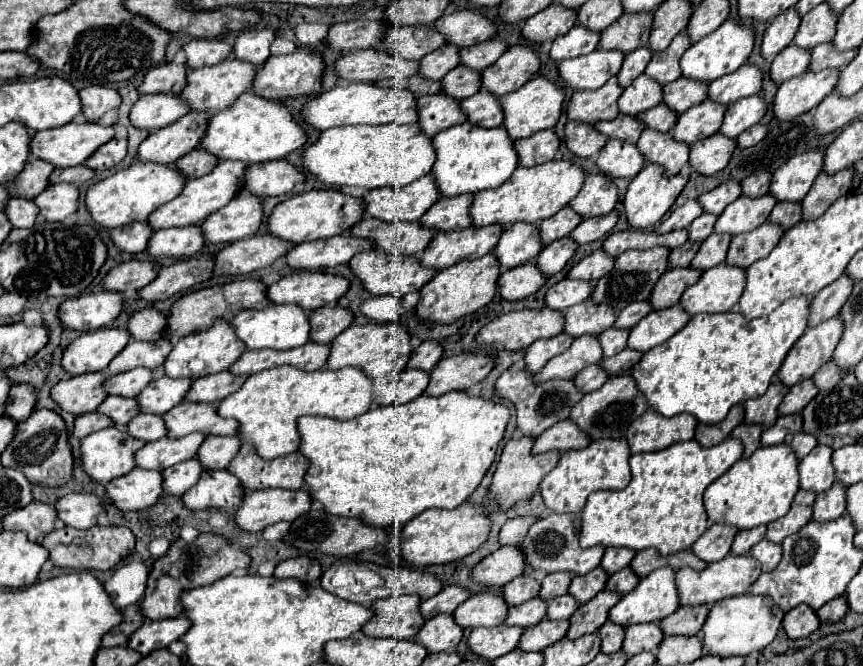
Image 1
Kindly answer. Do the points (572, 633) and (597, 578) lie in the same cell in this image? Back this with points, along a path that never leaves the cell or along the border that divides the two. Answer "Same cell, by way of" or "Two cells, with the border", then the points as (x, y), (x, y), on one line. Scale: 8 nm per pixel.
Two cells, with the border (578, 606), (586, 604), (604, 589)

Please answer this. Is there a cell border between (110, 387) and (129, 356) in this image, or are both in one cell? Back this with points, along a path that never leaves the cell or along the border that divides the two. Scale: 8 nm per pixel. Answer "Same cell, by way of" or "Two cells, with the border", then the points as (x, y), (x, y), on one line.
Two cells, with the border (108, 374), (122, 374), (128, 372), (129, 370), (134, 370), (135, 368), (148, 368), (152, 371), (161, 370)

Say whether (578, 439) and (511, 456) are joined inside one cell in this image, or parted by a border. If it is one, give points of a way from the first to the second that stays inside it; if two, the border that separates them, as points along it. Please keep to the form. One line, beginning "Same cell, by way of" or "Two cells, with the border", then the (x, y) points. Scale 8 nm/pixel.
Two cells, with the border (534, 439), (532, 449), (532, 453), (534, 455), (544, 454), (545, 452), (550, 452), (553, 450), (556, 450), (560, 453)

